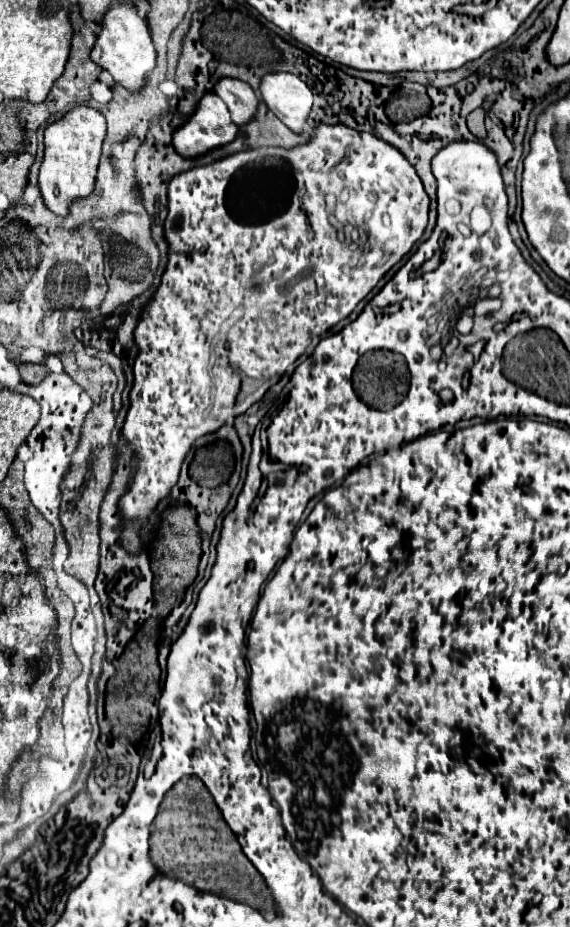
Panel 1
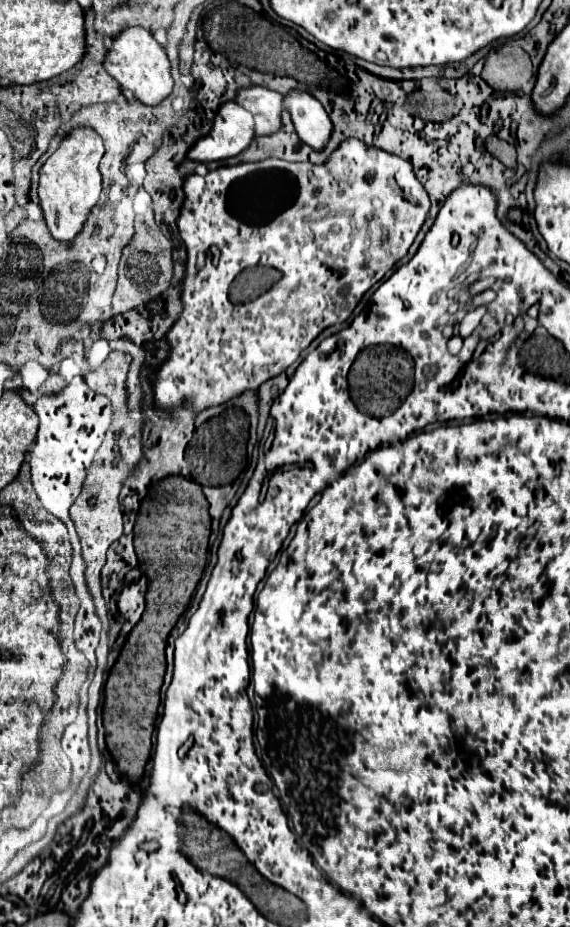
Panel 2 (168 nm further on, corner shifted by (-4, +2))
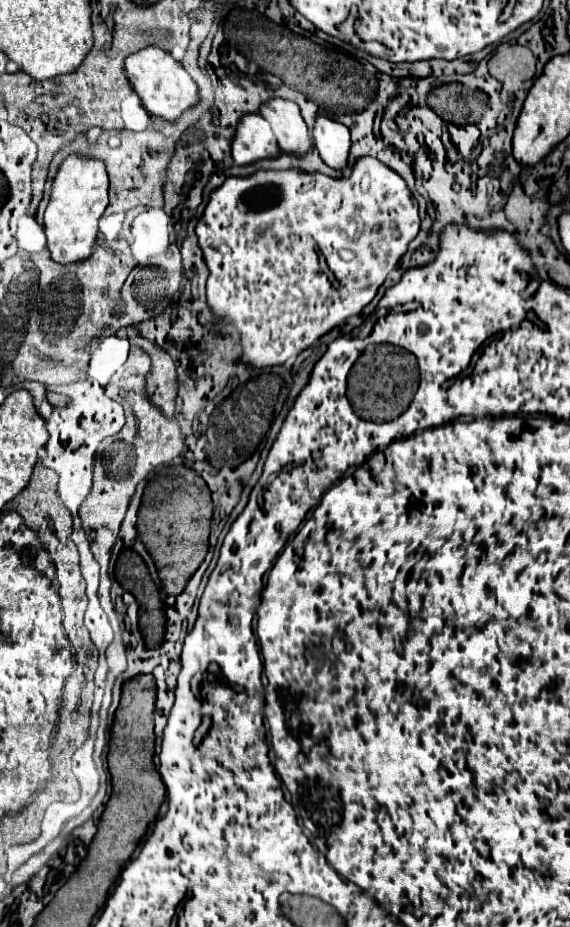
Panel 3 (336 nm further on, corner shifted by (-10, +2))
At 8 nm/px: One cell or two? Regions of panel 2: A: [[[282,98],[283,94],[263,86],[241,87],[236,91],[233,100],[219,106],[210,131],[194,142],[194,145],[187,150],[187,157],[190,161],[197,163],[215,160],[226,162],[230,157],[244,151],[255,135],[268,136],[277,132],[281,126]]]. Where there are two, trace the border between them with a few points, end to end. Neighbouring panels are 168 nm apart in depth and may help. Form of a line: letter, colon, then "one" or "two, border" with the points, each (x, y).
A: two, border (232, 100), (239, 104), (253, 119), (253, 131), (255, 134)

